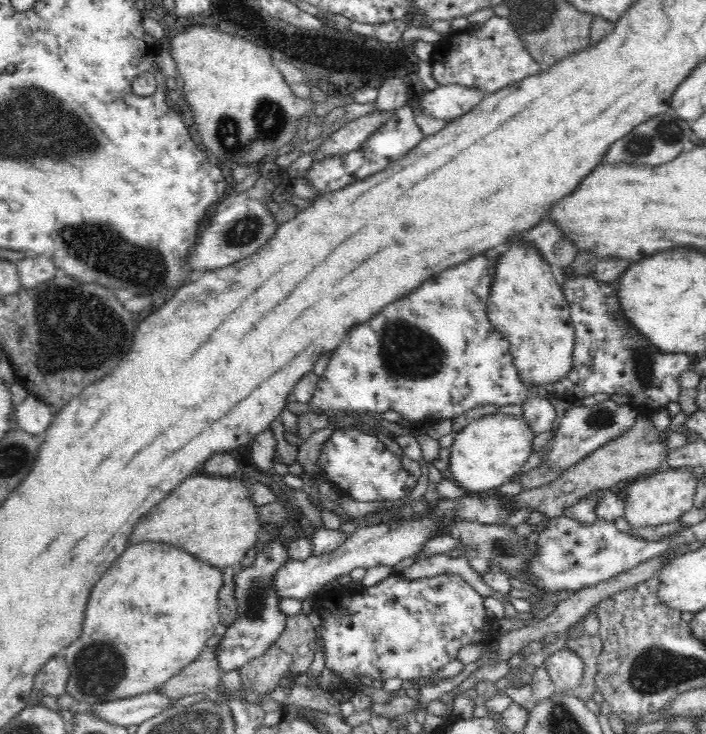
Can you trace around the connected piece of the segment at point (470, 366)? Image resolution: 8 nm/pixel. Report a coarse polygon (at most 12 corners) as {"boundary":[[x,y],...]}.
{"boundary":[[483,255],[331,352],[308,406],[428,428],[530,396]]}

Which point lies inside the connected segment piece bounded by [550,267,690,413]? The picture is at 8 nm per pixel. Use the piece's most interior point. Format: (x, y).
(610, 355)

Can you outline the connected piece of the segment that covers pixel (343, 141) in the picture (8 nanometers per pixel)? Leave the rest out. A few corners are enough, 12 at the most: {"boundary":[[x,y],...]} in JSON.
{"boundary":[[373,111],[345,124],[314,151],[314,161],[358,150],[399,111]]}

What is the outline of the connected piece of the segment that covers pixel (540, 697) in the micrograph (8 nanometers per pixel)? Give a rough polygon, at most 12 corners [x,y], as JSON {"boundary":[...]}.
{"boundary":[[544,663],[532,672],[530,684],[509,687],[504,694],[528,712],[556,689]]}

